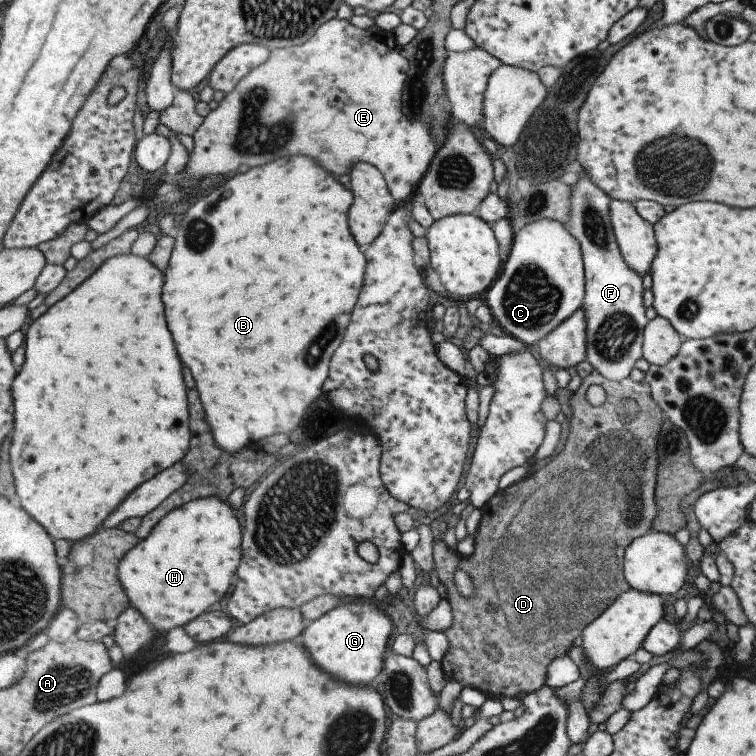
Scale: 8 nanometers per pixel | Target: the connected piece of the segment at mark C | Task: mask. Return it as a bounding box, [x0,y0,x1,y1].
[485,220,586,347]

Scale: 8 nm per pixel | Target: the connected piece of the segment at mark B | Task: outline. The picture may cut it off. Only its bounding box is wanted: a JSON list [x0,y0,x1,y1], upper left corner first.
[162,156,366,453]

